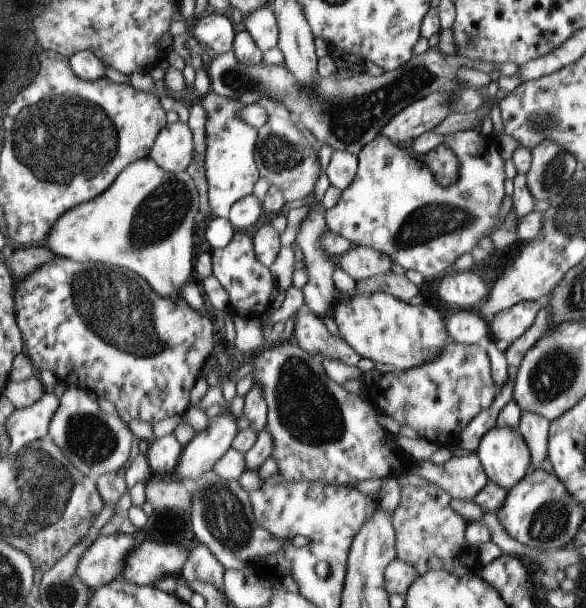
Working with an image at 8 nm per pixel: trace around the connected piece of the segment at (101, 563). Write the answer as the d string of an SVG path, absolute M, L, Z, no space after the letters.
M101 534L78 561L75 570L78 580L94 592L102 585L121 579L126 557L135 546L134 536Z

